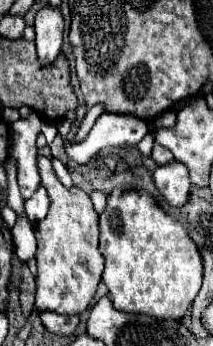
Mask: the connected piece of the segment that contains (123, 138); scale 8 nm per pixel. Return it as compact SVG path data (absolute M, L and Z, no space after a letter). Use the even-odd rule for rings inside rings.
M104 112L80 144L68 144L68 158L84 164L106 146L134 146L148 134L148 124L128 114Z

